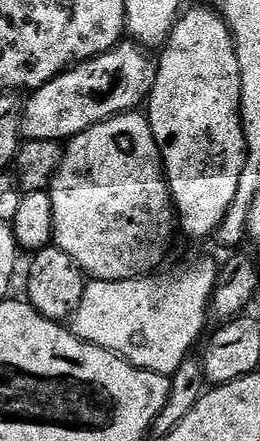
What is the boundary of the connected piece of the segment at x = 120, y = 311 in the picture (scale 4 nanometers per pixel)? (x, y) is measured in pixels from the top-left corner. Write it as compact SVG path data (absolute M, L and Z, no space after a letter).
M201 258L170 274L161 273L118 282L90 281L71 319L73 333L84 342L118 354L139 370L173 375L190 357L189 349L204 332L205 321L210 321L219 266Z

